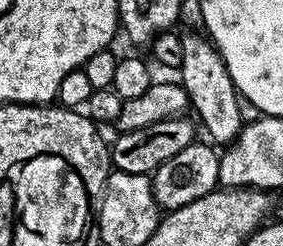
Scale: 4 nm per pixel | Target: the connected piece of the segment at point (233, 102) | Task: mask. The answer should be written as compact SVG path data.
M201 32L181 34L183 64L179 71L179 81L187 92L189 105L200 129L202 126L209 133L210 139L208 138L208 141L218 147L225 148L240 136L243 127L243 121L239 114L239 95L227 72L221 53L204 33L201 33L202 35L197 33Z

